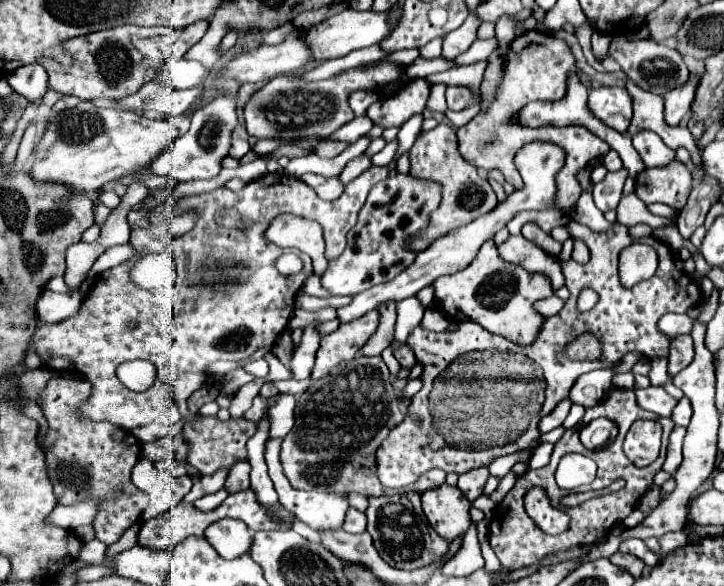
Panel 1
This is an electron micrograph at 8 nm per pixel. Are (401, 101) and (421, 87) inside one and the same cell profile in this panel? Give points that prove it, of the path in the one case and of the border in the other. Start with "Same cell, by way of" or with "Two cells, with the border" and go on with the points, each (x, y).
Same cell, by way of (416, 95)

